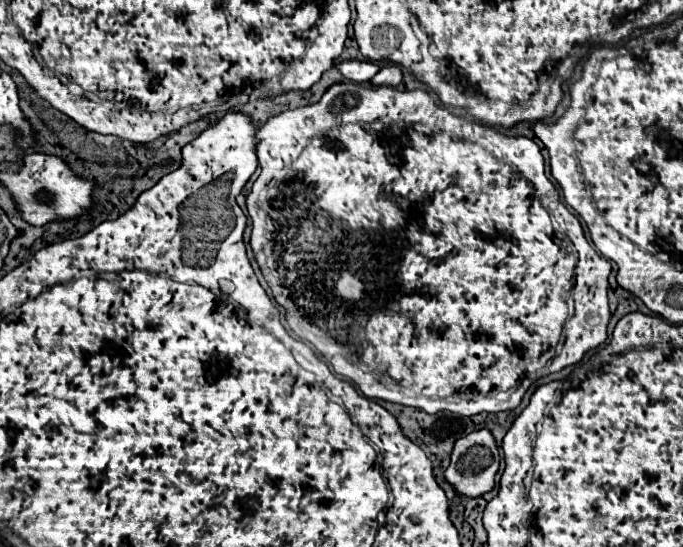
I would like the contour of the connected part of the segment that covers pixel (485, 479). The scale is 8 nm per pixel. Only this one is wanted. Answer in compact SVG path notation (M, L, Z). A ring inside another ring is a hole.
M483 428L483 430L467 434L467 436L461 436L455 442L455 448L451 452L451 462L445 468L443 478L445 478L445 482L449 482L453 486L455 494L467 496L467 498L479 498L485 492L493 490L495 474L499 470L499 462L501 462L501 458L499 458L497 444L495 444L491 432Z

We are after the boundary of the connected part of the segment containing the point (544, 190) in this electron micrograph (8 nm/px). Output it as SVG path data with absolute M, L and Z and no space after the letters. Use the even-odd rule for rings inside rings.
M333 84L333 86L321 96L319 102L301 106L301 108L295 108L295 110L285 110L285 112L281 112L281 114L277 114L277 116L271 116L271 118L259 128L259 132L257 132L257 138L259 138L259 144L257 144L257 158L259 158L261 174L259 174L259 178L253 182L251 192L247 194L247 212L249 212L249 218L251 218L251 222L253 222L253 230L251 230L249 244L251 244L251 250L253 250L253 254L255 254L255 260L257 260L259 268L261 268L261 272L263 272L263 276L265 276L265 282L269 284L269 288L271 288L271 292L273 292L275 302L277 302L279 306L283 306L285 312L287 312L285 318L287 318L287 324L291 326L291 330L293 330L301 340L313 344L315 350L333 366L335 374L339 374L339 376L343 376L345 380L353 382L367 398L371 398L371 400L395 402L395 404L403 404L403 406L413 406L413 408L419 408L419 410L423 410L423 412L427 412L427 414L437 414L437 412L445 412L445 410L447 410L447 412L455 412L455 414L461 414L461 416L475 416L475 414L481 414L481 412L513 410L513 408L519 406L523 394L527 392L525 388L529 388L529 384L521 384L521 382L525 382L525 380L537 376L539 370L543 370L543 376L545 376L545 374L559 372L559 370L563 370L565 366L577 364L577 362L583 358L583 354L585 354L587 350L593 350L593 348L601 346L601 344L607 340L607 324L609 324L609 318L611 318L609 302L607 302L607 290L609 290L607 278L609 278L609 274L611 274L611 264L609 264L603 256L599 256L599 254L589 246L589 242L585 240L581 222L575 218L573 212L567 210L565 204L561 204L561 198L559 198L557 188L555 188L555 186L549 182L549 178L545 176L543 156L541 156L541 152L539 152L539 146L537 146L533 140L529 140L529 138L525 138L525 136L507 136L507 134L501 134L501 132L495 130L497 126L485 126L484 123L474 117L473 119L478 122L469 122L469 120L461 118L462 109L465 110L464 108L454 106L449 106L449 108L447 108L448 106L446 105L438 106L437 102L433 100L433 96L437 96L437 94L425 84L423 84L422 88L419 88L419 90L397 90L397 88L391 88L391 86ZM345 272L351 272L351 276L355 276L359 282L363 282L363 296L361 296L359 300L345 300L345 298L341 298L341 296L337 294L337 290L335 290L335 278L337 278L337 276L343 276ZM569 298L573 298L573 302L575 302L575 314L569 318L569 326L563 328L563 326L565 326L565 320L567 320L567 316L569 316L569 306L567 306ZM381 308L383 308L383 324L373 324L373 322L377 322L375 314L377 314ZM561 334L567 334L567 338L563 340L563 350L559 350L559 354L557 354L557 344L559 344L559 340L561 340ZM359 354L371 354L371 358L375 358L375 362L363 362L363 358L359 358Z

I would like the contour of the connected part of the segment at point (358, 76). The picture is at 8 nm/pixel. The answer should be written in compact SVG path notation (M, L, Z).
M343 60L337 64L337 68L347 80L353 82L369 82L381 70L379 64L369 60Z

